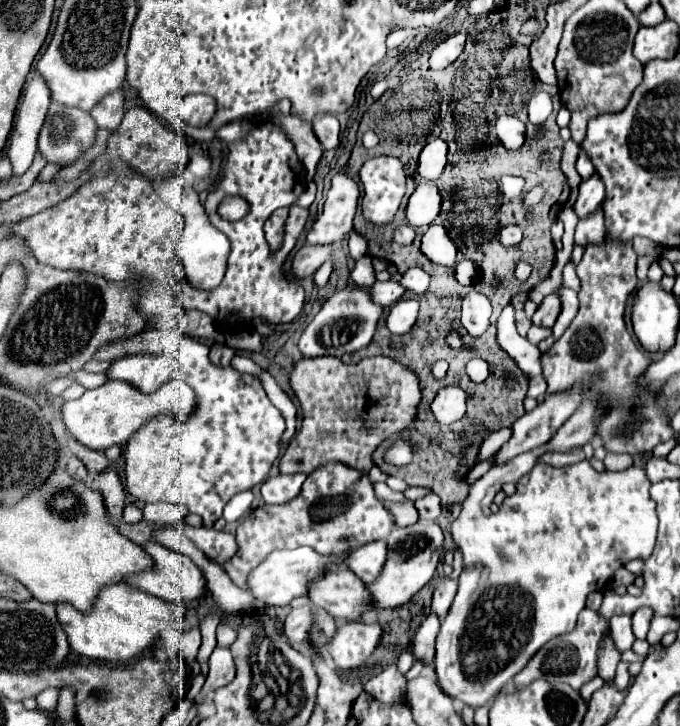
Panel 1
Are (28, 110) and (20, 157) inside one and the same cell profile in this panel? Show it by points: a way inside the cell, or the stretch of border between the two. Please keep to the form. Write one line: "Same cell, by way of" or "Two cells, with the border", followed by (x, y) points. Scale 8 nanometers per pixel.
Same cell, by way of (21, 156)

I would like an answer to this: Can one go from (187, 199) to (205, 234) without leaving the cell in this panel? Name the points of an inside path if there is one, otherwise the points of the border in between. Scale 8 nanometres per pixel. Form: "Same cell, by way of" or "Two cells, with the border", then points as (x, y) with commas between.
Same cell, by way of (191, 217)

